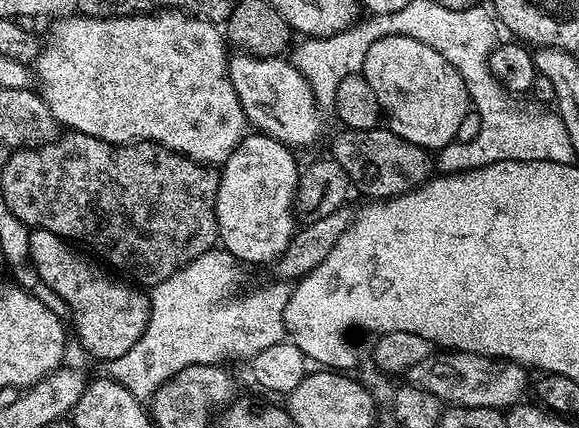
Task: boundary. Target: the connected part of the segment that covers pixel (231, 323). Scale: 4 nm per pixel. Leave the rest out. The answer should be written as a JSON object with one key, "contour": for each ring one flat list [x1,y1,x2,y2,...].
{"contour":[[214,246,208,252,199,254,187,266,175,270,171,278,152,285,149,296,149,321,135,346,127,350,119,358,108,361,108,379,117,381,137,400,148,402,153,395,179,370,192,364,220,364,225,360,252,361,259,350,267,350,267,346,275,346,286,339,285,311,287,302,293,293,292,287,285,282,274,282,266,288,257,288,246,296,233,296,237,292,237,268,233,255,220,246]]}

